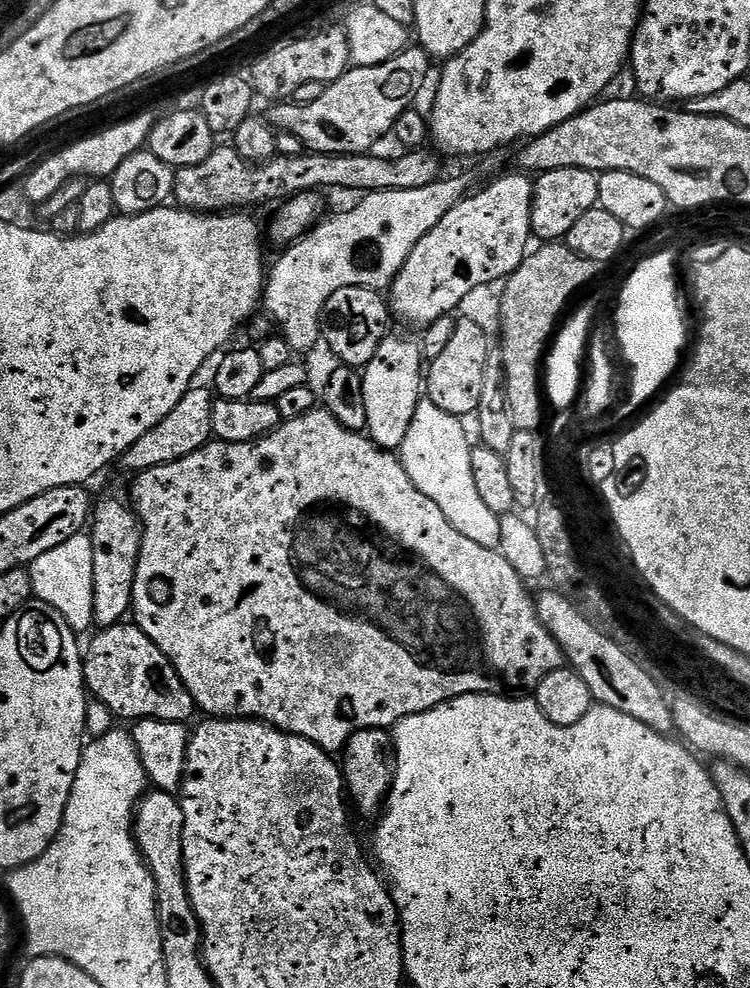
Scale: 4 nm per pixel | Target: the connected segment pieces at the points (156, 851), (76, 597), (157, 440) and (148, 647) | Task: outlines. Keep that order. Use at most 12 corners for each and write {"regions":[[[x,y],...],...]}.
{"regions":[[[152,790],[134,835],[161,913],[192,912],[184,876],[184,811]],[[81,534],[30,565],[32,595],[83,634],[94,624],[94,546]],[[199,386],[118,461],[131,474],[213,439],[214,396]],[[135,623],[86,644],[84,682],[116,716],[188,722],[178,670]]]}

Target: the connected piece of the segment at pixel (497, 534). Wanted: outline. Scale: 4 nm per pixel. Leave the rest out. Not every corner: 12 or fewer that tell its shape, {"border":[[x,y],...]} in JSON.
{"border":[[421,399],[398,455],[410,482],[478,546],[500,517],[474,483],[465,421]]}

